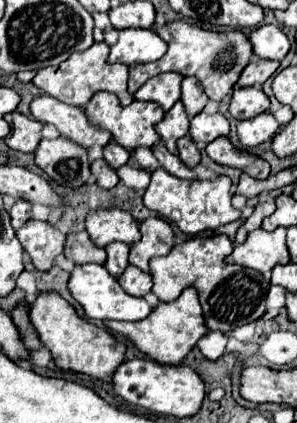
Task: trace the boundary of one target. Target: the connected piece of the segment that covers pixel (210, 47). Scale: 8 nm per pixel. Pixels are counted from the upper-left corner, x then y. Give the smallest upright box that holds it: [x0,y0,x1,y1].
[129,20,253,102]

